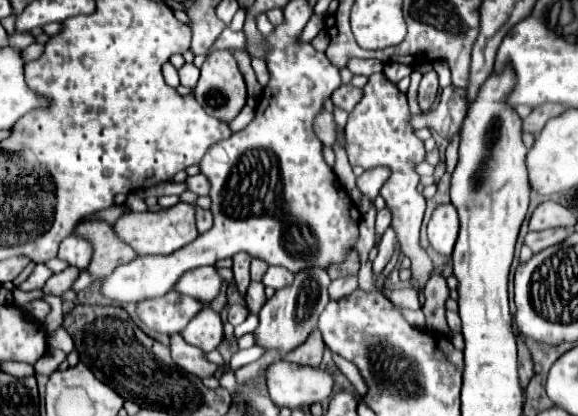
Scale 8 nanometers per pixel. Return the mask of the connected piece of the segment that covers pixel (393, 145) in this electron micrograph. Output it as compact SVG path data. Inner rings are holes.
M383 74L369 76L369 82L363 88L361 102L349 114L345 136L347 136L347 156L351 166L363 166L363 168L385 166L391 170L389 180L381 188L381 196L385 198L387 208L393 212L391 226L395 228L397 238L401 242L401 252L411 260L415 288L421 290L433 270L433 264L419 244L419 230L425 214L425 198L417 192L419 176L415 174L413 166L423 160L425 148L423 142L413 134L413 128L409 126L407 96L399 92L399 88L391 84L387 76Z

